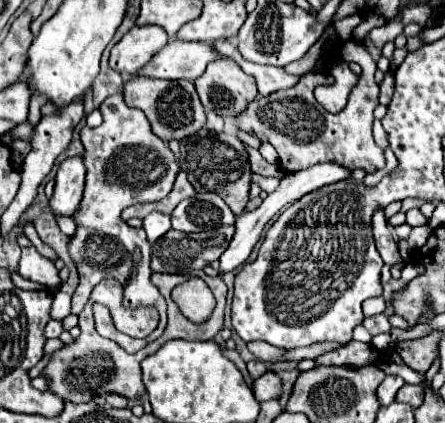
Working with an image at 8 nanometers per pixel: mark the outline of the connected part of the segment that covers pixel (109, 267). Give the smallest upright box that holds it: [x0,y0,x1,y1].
[69,93,179,353]

